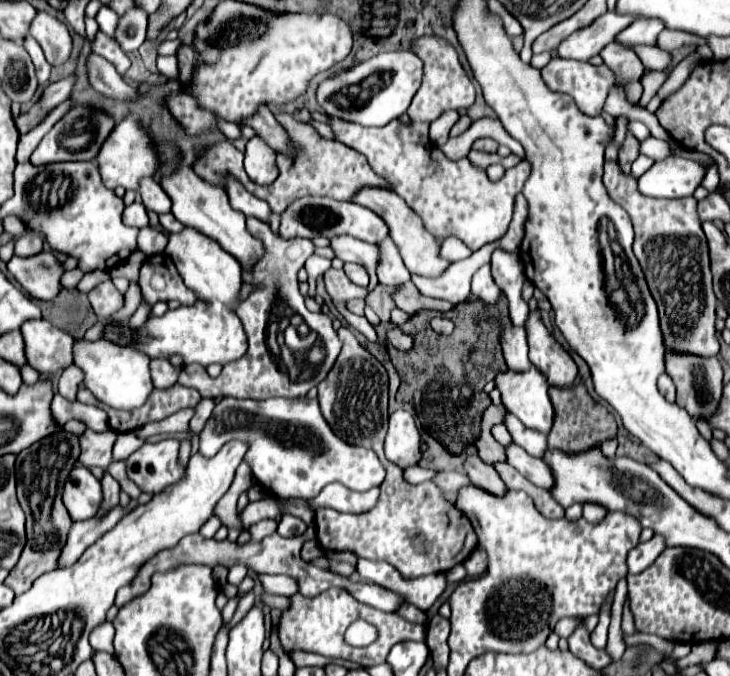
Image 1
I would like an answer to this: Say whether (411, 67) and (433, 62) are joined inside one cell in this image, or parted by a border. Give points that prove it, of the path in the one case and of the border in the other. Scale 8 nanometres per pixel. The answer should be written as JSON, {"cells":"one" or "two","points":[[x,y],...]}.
{"cells":"two","points":[[407,114],[408,107],[411,105],[414,95],[416,95],[421,87],[423,79],[422,60],[411,50]]}

